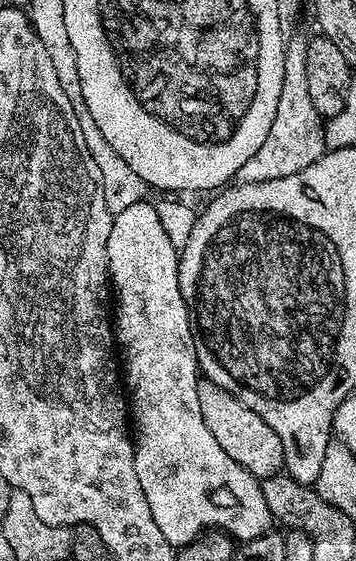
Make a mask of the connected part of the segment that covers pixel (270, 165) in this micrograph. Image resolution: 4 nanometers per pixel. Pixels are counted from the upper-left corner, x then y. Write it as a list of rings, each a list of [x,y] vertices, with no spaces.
[[[295,33],[285,40],[284,53],[284,85],[280,85],[280,102],[276,104],[276,117],[272,121],[272,129],[268,129],[268,137],[264,137],[264,145],[240,165],[236,179],[239,183],[259,183],[260,181],[276,181],[276,177],[292,177],[292,173],[300,173],[300,169],[308,169],[312,161],[325,155],[324,116],[316,113],[316,105],[312,105],[312,96],[308,94],[308,49],[307,40]]]

